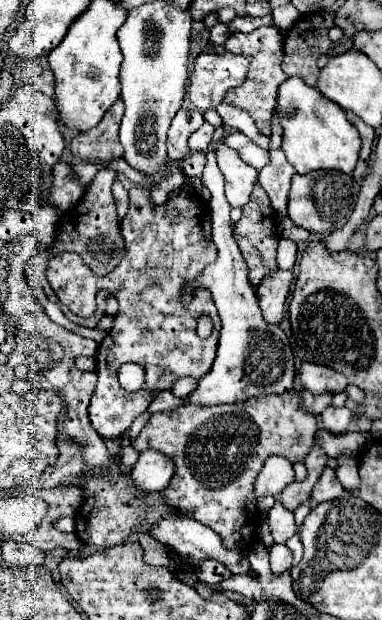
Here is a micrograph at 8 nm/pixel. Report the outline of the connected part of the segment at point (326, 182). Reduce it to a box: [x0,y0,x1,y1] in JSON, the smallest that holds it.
[287,171,355,233]

